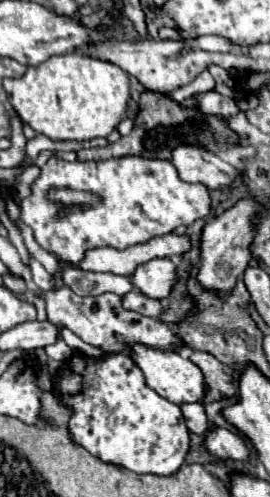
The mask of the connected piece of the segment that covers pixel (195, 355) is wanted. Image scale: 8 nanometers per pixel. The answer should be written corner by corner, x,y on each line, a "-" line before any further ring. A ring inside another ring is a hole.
192,351
190,361
200,367
204,373
204,385
208,385
208,393
204,393
204,401
200,403
210,403
216,401
218,397
226,395
236,395
236,389
232,385
232,375
226,371
228,367
220,363
216,357
212,357
206,351

